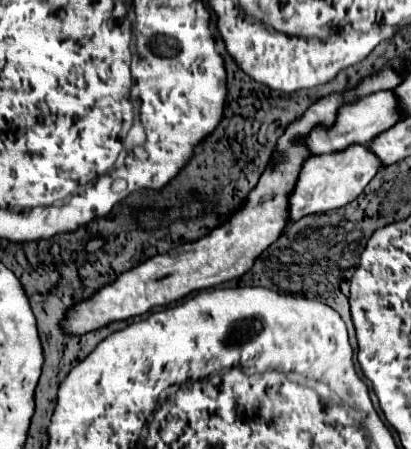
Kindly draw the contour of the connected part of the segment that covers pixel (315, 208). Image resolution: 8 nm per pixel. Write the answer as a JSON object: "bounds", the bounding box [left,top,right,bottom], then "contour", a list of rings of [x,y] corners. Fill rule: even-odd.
{"bounds":[291,144,383,222],"contour":[[[351,144],[345,150],[313,156],[307,160],[307,166],[299,174],[299,184],[295,192],[291,194],[291,222],[315,214],[315,212],[327,212],[335,208],[343,208],[349,202],[353,202],[365,186],[371,182],[371,178],[383,168],[383,162],[379,156],[375,156],[369,148],[369,144]]]}

